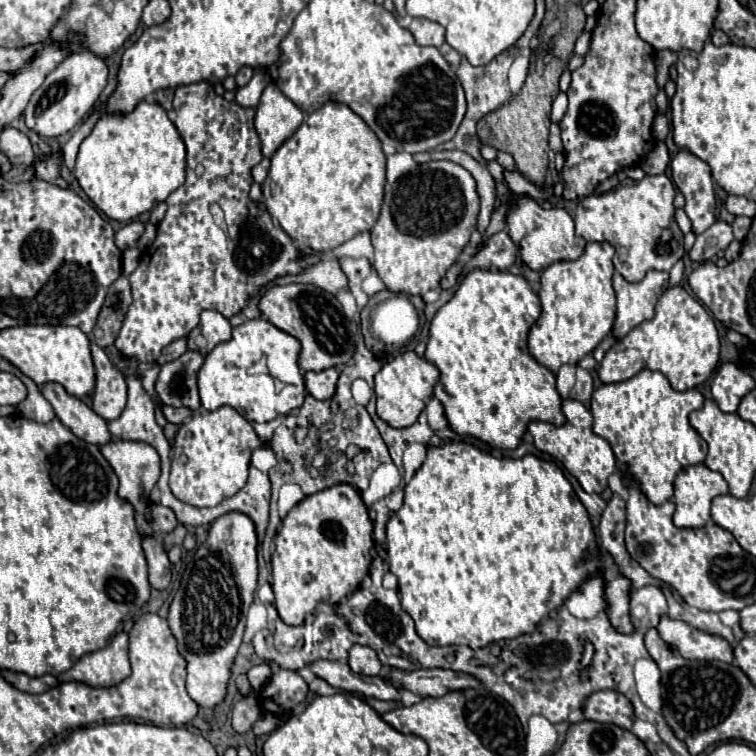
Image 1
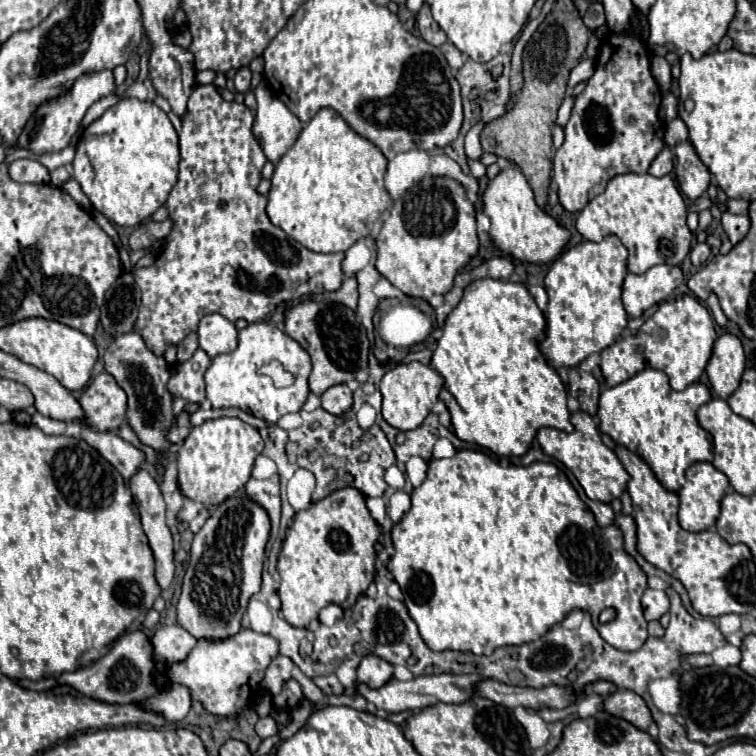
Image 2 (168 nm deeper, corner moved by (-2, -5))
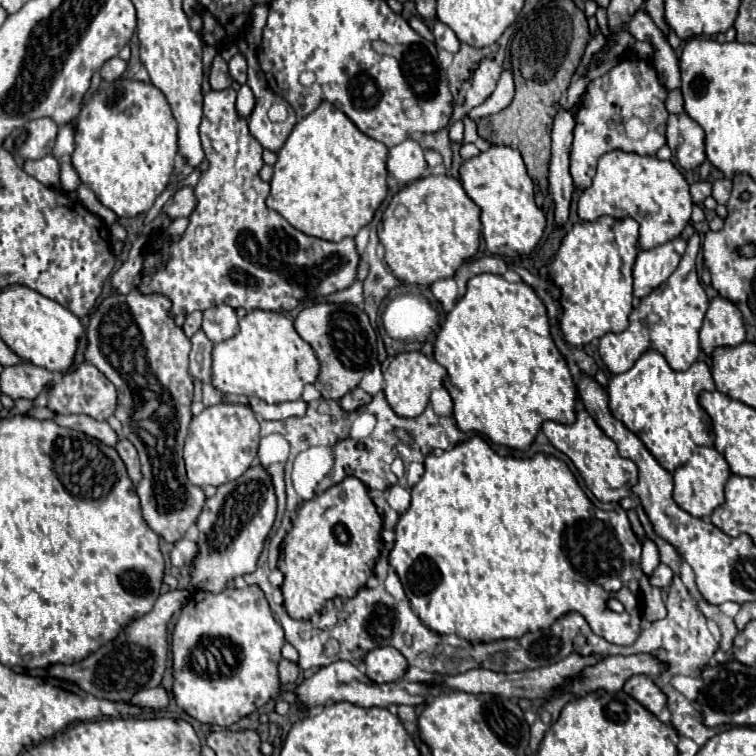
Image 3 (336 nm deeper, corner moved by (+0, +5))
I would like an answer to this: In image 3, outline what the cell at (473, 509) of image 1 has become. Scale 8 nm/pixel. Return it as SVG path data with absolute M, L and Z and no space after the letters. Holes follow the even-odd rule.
M474 436L474 438L454 446L452 450L444 450L444 452L440 452L440 456L428 454L424 466L426 466L426 472L422 474L420 482L412 488L412 508L408 508L396 524L396 548L392 548L392 552L390 552L390 566L400 576L400 582L406 590L406 596L408 596L414 612L430 630L434 630L438 634L456 634L474 644L502 640L502 638L522 638L526 632L550 628L550 624L558 616L574 610L586 618L586 622L590 624L594 634L606 638L608 642L618 644L618 646L634 644L634 640L640 634L640 594L638 594L638 580L636 580L642 576L642 570L638 566L640 564L640 542L630 528L624 508L618 506L616 510L608 510L608 512L598 510L588 500L584 490L578 486L574 474L570 472L570 468L564 460L550 456L550 454L536 454L536 456L524 458L524 460L522 458L504 458L492 450L488 446L488 442L480 436ZM608 598L618 598L624 604L624 612L616 614L616 612L608 610L608 606L606 606Z

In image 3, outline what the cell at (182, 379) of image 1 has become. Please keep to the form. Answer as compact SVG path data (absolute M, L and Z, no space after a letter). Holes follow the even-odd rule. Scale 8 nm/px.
M200 330L192 338L192 352L190 352L190 374L196 380L206 382L212 374L212 342Z

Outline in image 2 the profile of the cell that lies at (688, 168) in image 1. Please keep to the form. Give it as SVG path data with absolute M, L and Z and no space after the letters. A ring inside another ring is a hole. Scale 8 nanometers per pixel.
M682 142L678 146L674 146L674 154L676 154L676 182L680 186L680 190L690 198L696 200L700 198L710 184L710 170L702 164L702 160L698 158L694 146L690 142Z

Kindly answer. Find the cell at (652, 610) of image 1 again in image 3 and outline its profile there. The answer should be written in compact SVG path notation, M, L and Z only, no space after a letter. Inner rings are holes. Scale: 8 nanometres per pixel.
M660 564L652 574L650 574L650 584L656 586L656 588L668 588L672 584L672 576L674 572L666 566L666 564Z

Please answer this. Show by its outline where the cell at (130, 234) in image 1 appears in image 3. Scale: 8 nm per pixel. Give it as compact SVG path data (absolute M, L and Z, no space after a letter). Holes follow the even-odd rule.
M186 186L186 188L180 188L164 206L164 214L168 218L180 218L180 216L190 216L190 212L194 210L194 188L192 186Z

